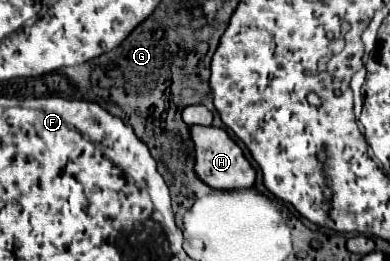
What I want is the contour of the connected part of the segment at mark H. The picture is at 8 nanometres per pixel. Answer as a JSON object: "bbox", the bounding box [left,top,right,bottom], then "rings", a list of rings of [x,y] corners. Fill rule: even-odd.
{"bbox":[191,126,257,190],"rings":[[[191,126],[193,142],[195,142],[195,172],[197,176],[213,188],[219,190],[237,190],[237,188],[253,188],[257,180],[255,168],[243,156],[243,150],[231,140],[231,136],[223,128],[215,126]]]}

